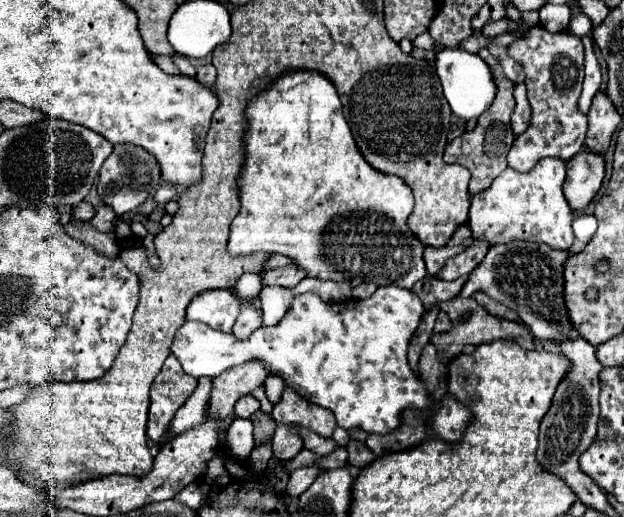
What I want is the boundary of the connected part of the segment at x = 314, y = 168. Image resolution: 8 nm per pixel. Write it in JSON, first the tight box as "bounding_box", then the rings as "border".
{"bounding_box":[228,70,428,288],"border":[[[290,70],[288,74],[280,74],[276,80],[270,82],[270,86],[266,86],[260,94],[256,94],[246,110],[244,110],[248,128],[242,134],[242,168],[238,174],[238,196],[240,196],[240,212],[238,216],[232,220],[230,226],[230,238],[228,238],[228,252],[232,256],[250,256],[256,252],[266,252],[266,254],[284,254],[288,256],[296,266],[300,266],[302,270],[306,270],[306,276],[312,278],[320,278],[320,280],[334,280],[334,282],[348,282],[352,278],[362,278],[362,282],[370,284],[374,282],[376,286],[388,286],[388,284],[396,284],[400,288],[412,288],[418,280],[422,280],[428,272],[426,272],[426,264],[424,264],[424,248],[420,244],[420,240],[416,240],[408,228],[408,216],[412,214],[414,208],[414,196],[412,196],[412,188],[408,188],[408,184],[404,184],[404,180],[400,180],[398,176],[388,176],[384,172],[376,172],[362,156],[362,152],[358,150],[350,126],[344,120],[342,114],[342,104],[336,92],[336,86],[322,74],[316,70]]]}

